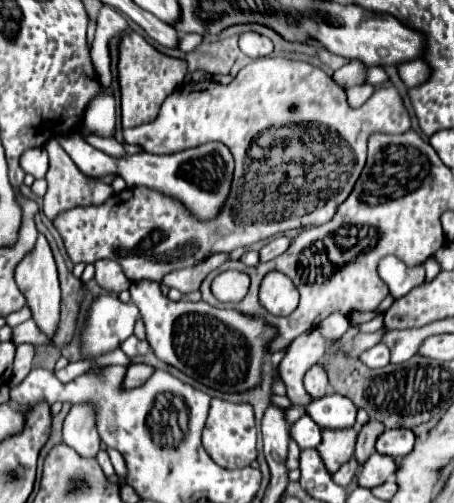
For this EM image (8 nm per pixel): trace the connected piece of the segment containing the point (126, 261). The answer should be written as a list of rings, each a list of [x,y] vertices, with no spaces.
[[[271,56],[257,58],[241,68],[227,86],[213,80],[181,86],[165,98],[153,122],[123,130],[123,138],[129,144],[143,146],[149,154],[175,154],[211,140],[229,146],[237,162],[237,180],[233,180],[231,194],[225,202],[225,210],[221,210],[219,222],[197,222],[179,202],[173,202],[159,192],[141,186],[128,188],[129,196],[113,196],[111,202],[95,208],[73,208],[53,220],[65,242],[69,258],[73,264],[93,264],[95,260],[109,258],[121,264],[131,282],[161,282],[171,270],[193,266],[209,254],[231,252],[287,230],[303,230],[329,222],[335,216],[337,206],[347,200],[365,166],[369,136],[375,132],[405,134],[411,128],[411,118],[395,86],[377,88],[361,108],[351,108],[345,96],[345,90],[323,70],[307,62]]]

